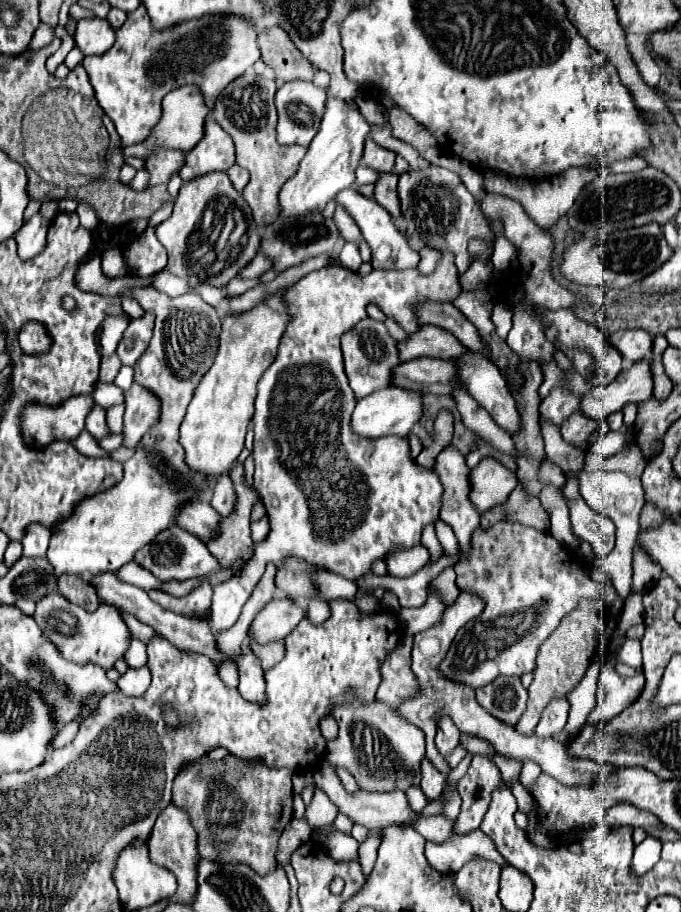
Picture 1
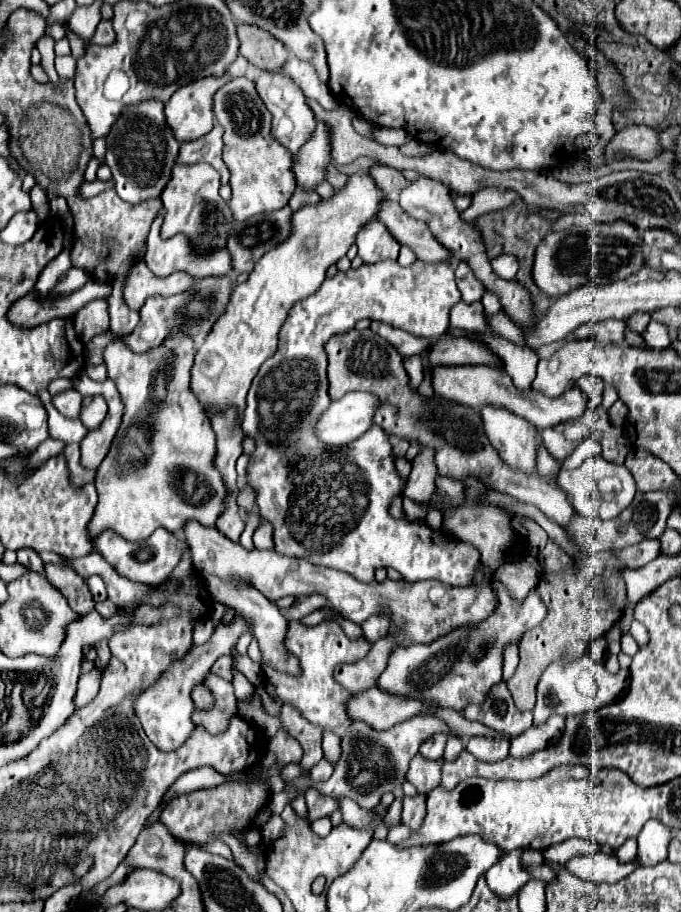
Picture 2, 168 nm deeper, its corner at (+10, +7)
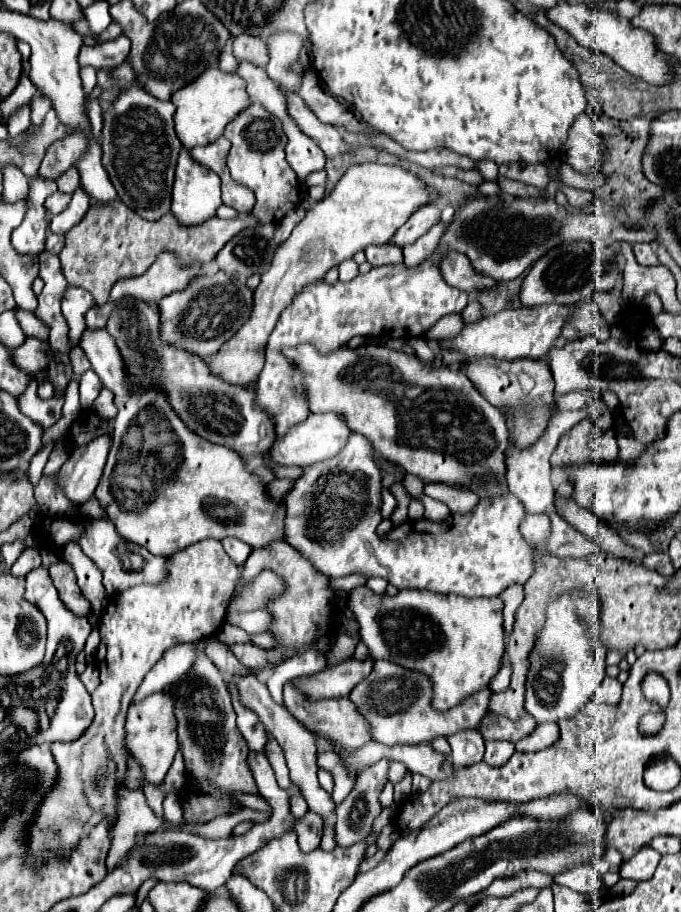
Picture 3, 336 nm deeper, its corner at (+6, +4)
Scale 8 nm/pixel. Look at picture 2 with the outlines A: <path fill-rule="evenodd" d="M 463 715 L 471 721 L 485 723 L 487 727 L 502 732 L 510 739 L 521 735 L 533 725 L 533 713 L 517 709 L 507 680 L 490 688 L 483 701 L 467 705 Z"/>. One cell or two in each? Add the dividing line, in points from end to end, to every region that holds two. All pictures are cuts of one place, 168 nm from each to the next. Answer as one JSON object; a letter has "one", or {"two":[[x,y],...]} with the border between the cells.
{"A":"one"}

